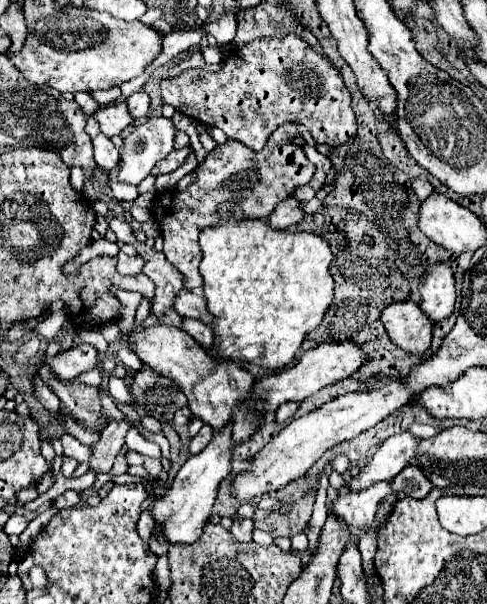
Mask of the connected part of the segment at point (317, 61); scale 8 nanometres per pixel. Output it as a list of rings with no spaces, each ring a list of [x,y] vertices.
[[[295,33],[281,37],[261,37],[247,43],[243,49],[235,51],[221,63],[217,73],[189,69],[179,77],[161,81],[161,99],[163,103],[173,105],[179,113],[209,125],[219,127],[229,139],[237,139],[251,149],[261,151],[267,137],[283,123],[303,123],[317,143],[327,147],[337,147],[347,143],[357,133],[355,113],[351,109],[351,93],[345,89],[339,71],[325,59],[321,53],[311,49]]]

